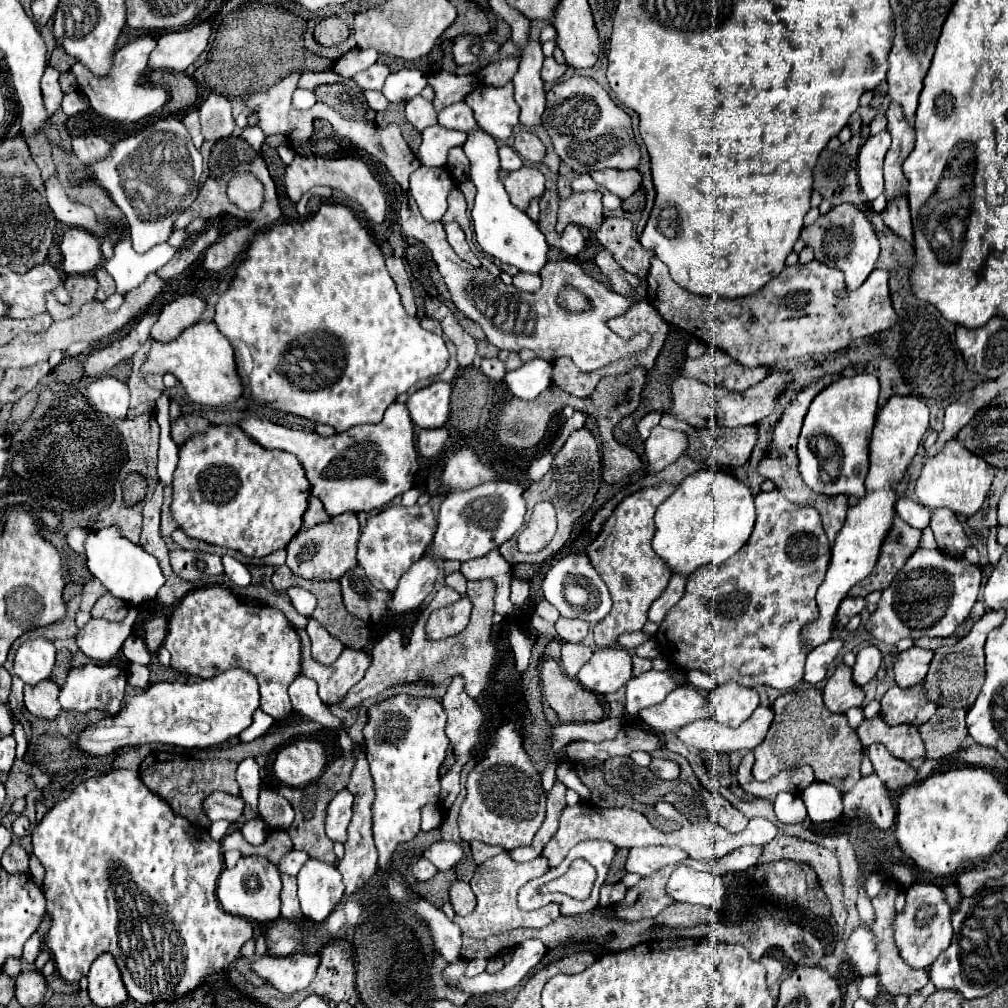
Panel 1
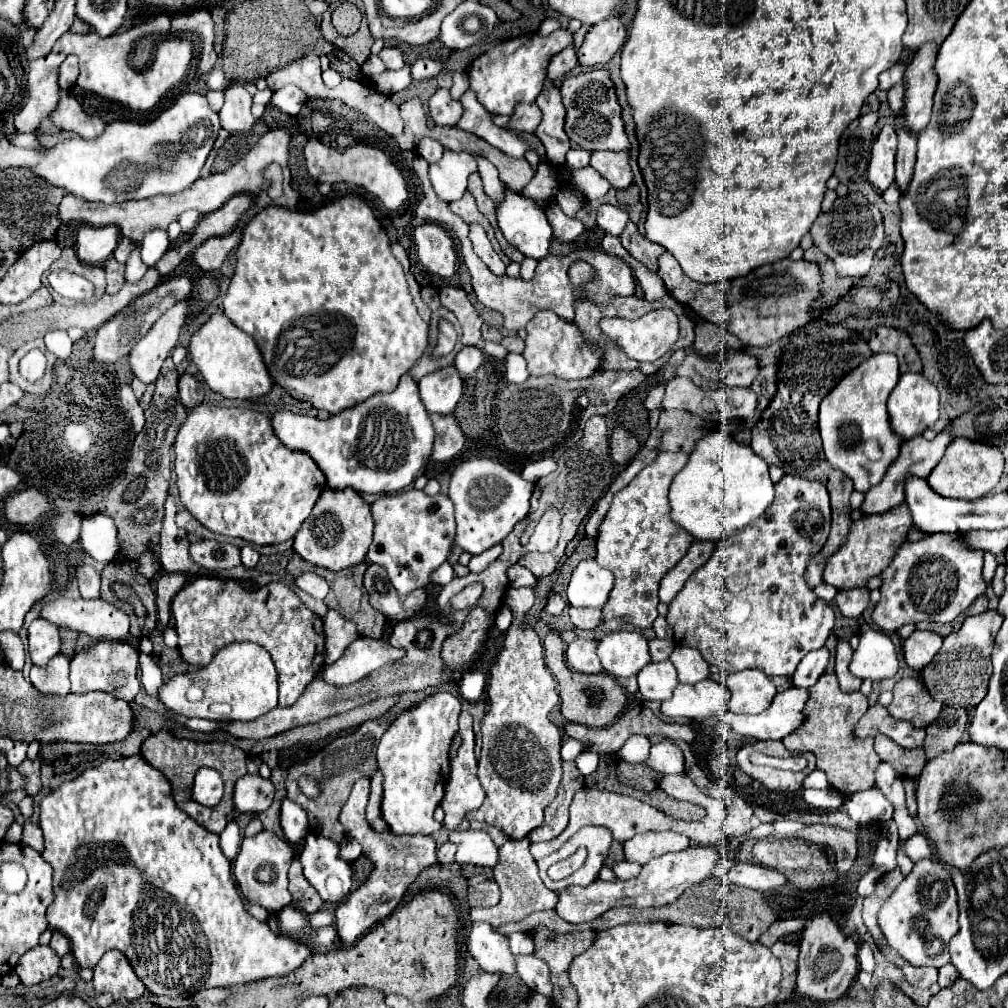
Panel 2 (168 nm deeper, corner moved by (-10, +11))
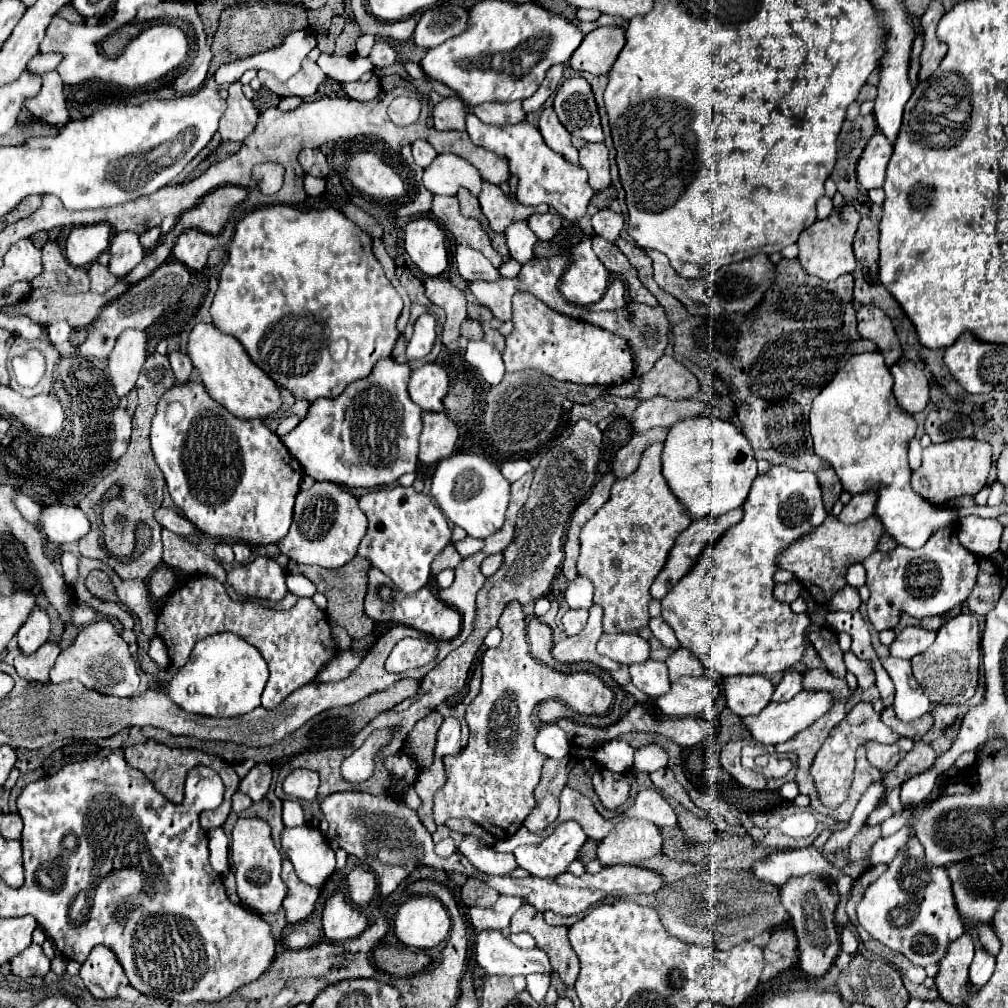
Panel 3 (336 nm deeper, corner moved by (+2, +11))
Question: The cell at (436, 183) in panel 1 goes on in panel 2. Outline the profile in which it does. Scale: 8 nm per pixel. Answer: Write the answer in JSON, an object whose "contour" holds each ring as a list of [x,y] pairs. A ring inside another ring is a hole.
{"contour":[[[446,149],[438,163],[430,165],[430,181],[438,199],[452,203],[466,191],[466,179],[476,171],[476,161],[468,153],[456,153]]]}

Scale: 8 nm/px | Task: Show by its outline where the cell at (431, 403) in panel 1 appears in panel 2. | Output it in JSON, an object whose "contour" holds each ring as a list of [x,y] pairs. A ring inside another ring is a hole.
{"contour":[[[444,367],[422,377],[418,387],[428,413],[450,415],[462,397],[462,377],[456,367]]]}

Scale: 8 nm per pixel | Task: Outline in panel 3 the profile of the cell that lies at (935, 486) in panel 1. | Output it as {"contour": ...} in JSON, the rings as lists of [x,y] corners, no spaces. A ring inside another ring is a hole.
{"contour":[[[952,439],[940,445],[930,445],[922,451],[922,465],[912,471],[912,489],[928,503],[944,503],[962,495],[976,495],[986,487],[986,479],[992,463],[992,447],[978,439]],[[922,477],[928,479],[928,487],[922,485]]]}

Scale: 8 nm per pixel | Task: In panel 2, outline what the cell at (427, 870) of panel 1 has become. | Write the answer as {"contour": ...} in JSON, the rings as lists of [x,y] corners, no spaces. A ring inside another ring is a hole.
{"contour":[[[444,843],[442,847],[438,847],[438,863],[442,863],[442,865],[454,863],[454,853],[456,853],[456,845]]]}

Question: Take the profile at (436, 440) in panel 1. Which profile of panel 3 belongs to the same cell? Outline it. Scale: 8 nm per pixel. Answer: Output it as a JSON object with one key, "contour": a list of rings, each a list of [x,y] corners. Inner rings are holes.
{"contour":[[[424,411],[424,429],[420,435],[420,453],[418,459],[426,465],[438,463],[440,459],[446,459],[452,455],[456,439],[458,439],[458,427],[454,421],[448,419],[444,411]]]}

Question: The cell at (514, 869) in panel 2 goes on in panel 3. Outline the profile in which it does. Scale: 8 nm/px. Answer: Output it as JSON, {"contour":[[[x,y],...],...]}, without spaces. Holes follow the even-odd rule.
{"contour":[[[502,895],[492,907],[488,909],[480,909],[480,907],[472,907],[468,911],[470,915],[470,923],[478,929],[498,929],[504,931],[510,925],[510,917],[516,913],[516,909],[522,905],[520,897],[506,897]]]}

